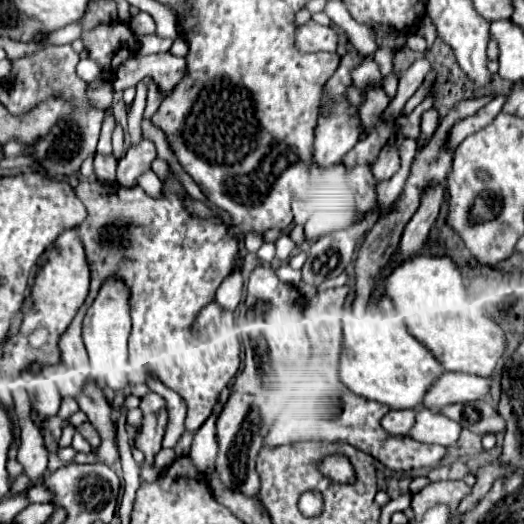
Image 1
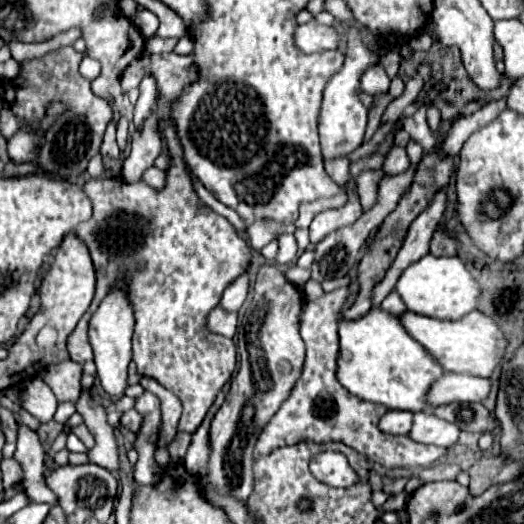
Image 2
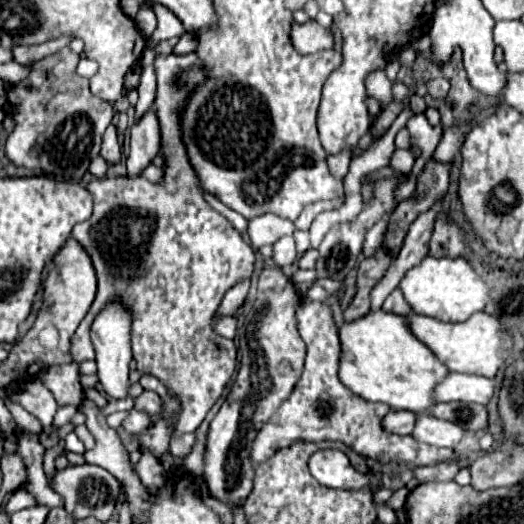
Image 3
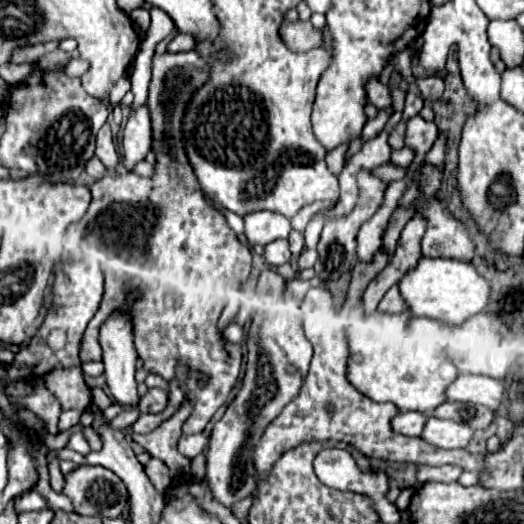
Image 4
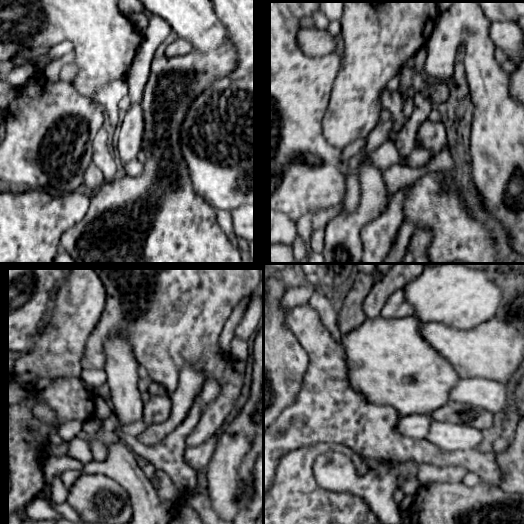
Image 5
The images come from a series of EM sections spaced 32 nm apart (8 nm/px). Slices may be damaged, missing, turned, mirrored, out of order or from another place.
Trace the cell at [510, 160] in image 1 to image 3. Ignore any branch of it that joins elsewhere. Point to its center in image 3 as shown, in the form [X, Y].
[505, 152]

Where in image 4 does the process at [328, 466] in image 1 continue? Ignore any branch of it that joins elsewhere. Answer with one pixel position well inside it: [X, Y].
[336, 469]

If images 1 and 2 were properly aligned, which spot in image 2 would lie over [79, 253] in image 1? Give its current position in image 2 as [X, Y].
[84, 252]

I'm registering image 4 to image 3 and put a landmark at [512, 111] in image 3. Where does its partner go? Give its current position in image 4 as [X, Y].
[507, 110]

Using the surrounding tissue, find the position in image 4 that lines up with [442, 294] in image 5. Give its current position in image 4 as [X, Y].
[439, 288]

